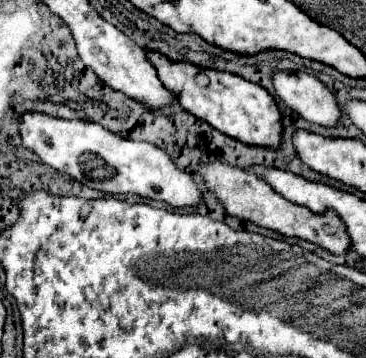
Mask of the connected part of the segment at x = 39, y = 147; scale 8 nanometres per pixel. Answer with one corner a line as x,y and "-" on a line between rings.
25,114
21,120
23,146
33,150
45,164
69,174
89,188
107,194
139,194
143,198
161,200
171,206
199,206
203,204
203,192
195,184
193,176
175,166
159,146
151,142
131,142
113,132
107,132
97,122
87,120
63,120
45,114

